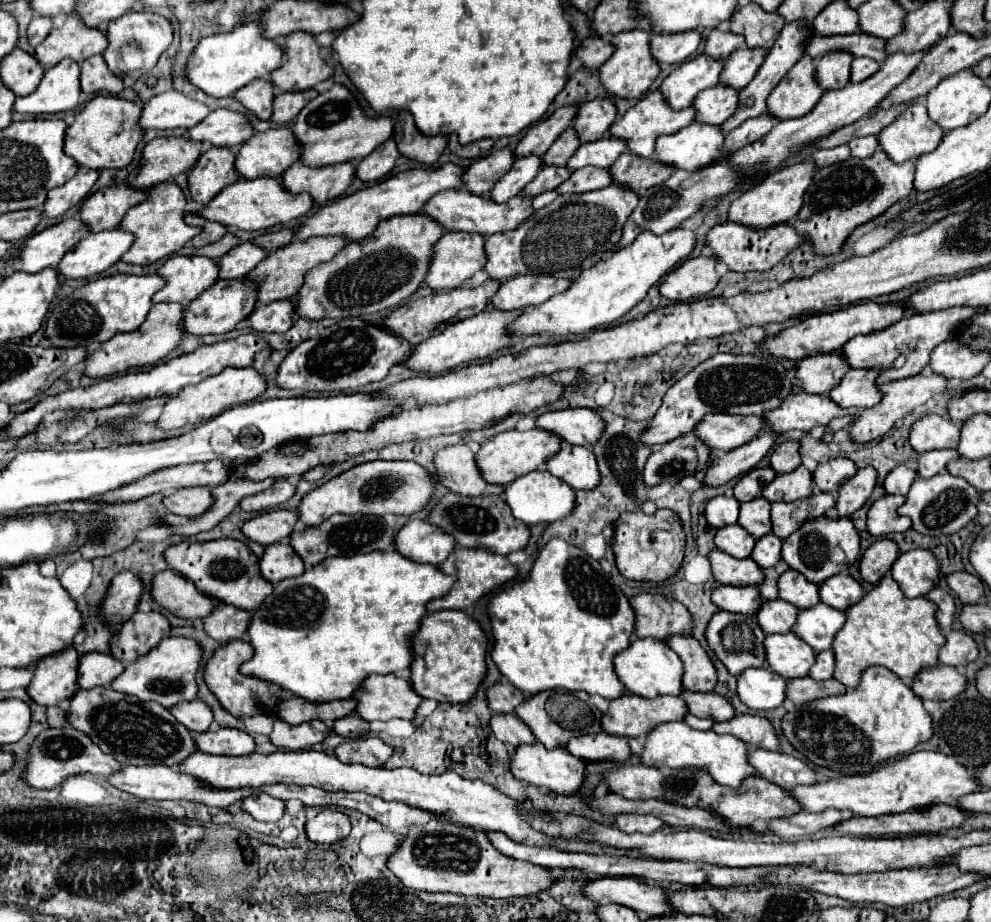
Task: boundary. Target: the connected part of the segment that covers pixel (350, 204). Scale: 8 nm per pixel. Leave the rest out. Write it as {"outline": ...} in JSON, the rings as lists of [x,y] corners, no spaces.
{"outline":[[[444,164],[442,168],[436,168],[436,170],[414,168],[414,170],[394,174],[374,186],[362,188],[350,196],[338,198],[322,208],[318,208],[312,216],[308,216],[296,228],[294,240],[306,240],[310,236],[344,236],[344,238],[356,242],[360,238],[370,236],[380,220],[392,218],[398,214],[416,214],[424,206],[424,202],[430,196],[434,196],[436,192],[450,190],[450,188],[464,188],[462,174],[464,174],[464,170],[454,164]]]}

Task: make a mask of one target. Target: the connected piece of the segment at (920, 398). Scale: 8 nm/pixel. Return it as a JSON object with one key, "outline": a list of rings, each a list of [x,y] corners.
{"outline":[[[918,374],[918,376],[912,376],[912,378],[904,378],[904,380],[894,380],[894,382],[882,384],[880,390],[882,390],[884,398],[876,406],[866,408],[866,410],[860,412],[860,416],[854,420],[852,430],[850,430],[852,440],[854,442],[872,442],[872,440],[884,436],[896,424],[896,420],[908,416],[916,406],[926,404],[930,398],[942,394],[946,390],[946,384],[948,384],[948,380],[938,376],[938,374],[928,374],[928,376]]]}

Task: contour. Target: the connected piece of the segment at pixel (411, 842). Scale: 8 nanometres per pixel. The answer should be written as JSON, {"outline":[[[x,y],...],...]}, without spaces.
{"outline":[[[434,820],[424,826],[410,828],[402,846],[390,856],[388,868],[400,878],[404,886],[414,890],[452,892],[462,896],[486,896],[502,900],[538,894],[550,888],[556,880],[544,868],[498,854],[486,834],[480,830],[458,824],[442,824]]]}

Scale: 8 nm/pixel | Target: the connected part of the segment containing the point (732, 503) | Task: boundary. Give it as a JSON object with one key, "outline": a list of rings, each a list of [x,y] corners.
{"outline":[[[716,496],[706,504],[706,520],[714,528],[738,522],[740,502],[734,496]]]}

